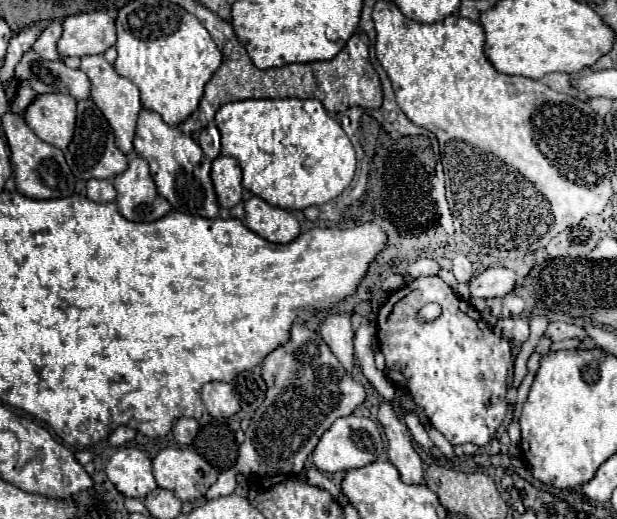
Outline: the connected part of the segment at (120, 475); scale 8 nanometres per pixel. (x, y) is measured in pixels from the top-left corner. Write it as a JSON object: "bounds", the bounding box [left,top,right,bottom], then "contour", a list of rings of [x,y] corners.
{"bounds":[106,447,158,499],"contour":[[[136,447],[118,449],[106,465],[106,475],[124,497],[144,499],[158,487],[150,459]]]}

